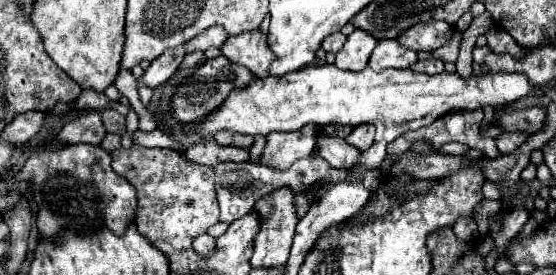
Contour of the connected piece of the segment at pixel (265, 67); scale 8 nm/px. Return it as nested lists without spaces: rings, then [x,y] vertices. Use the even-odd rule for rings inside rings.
[[[261,31],[241,33],[237,37],[227,37],[221,53],[241,67],[247,67],[255,77],[269,75],[269,63],[273,61],[273,51],[267,47],[267,37]]]

